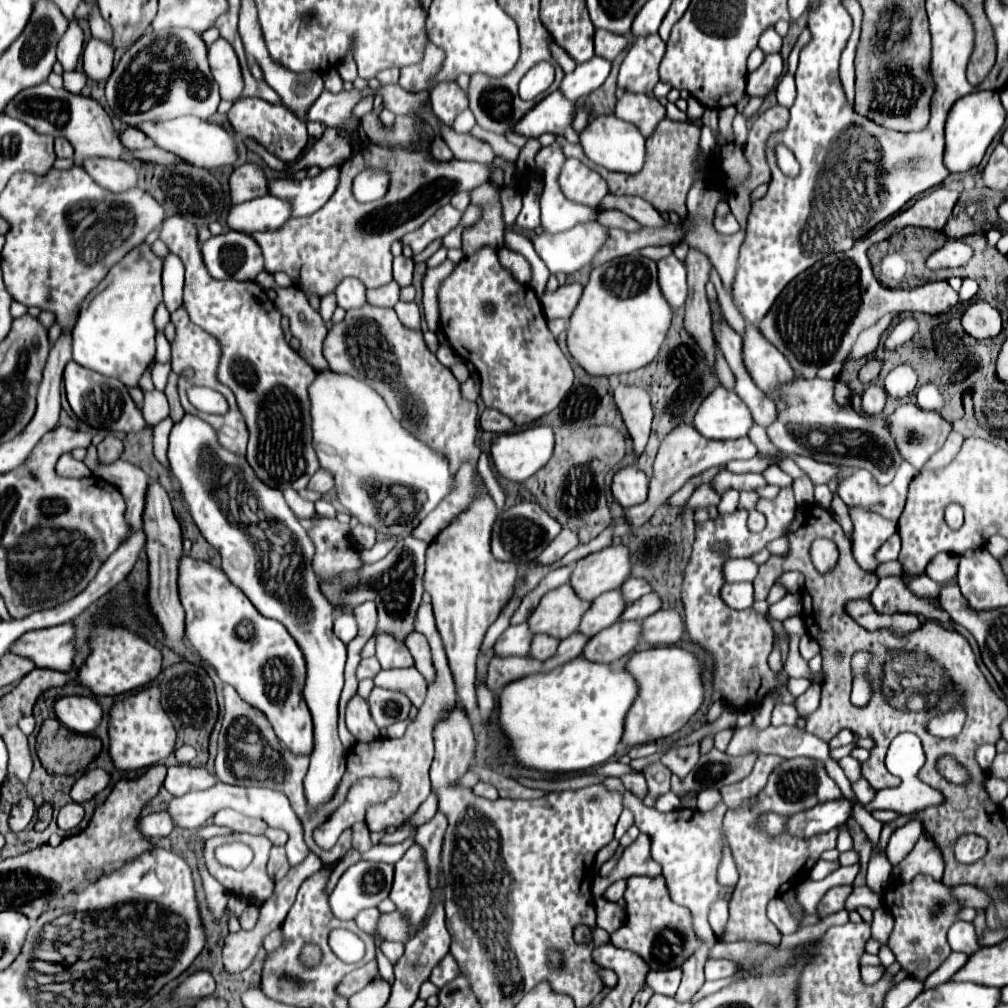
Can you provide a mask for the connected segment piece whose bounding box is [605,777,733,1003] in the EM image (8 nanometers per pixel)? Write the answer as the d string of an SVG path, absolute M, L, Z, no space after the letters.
M617 777L605 779L605 787L609 791L621 791L623 793L623 805L629 807L635 813L635 825L639 827L639 831L643 831L651 837L651 855L663 867L663 877L667 881L671 899L677 901L679 905L689 907L691 913L693 913L695 931L703 939L703 947L683 963L683 979L681 979L681 985L675 993L677 1001L681 1001L681 1003L691 1001L691 997L705 983L703 965L705 965L705 959L707 959L707 951L717 941L709 923L707 923L709 907L717 899L729 901L731 893L733 893L733 885L725 887L717 881L717 867L719 867L721 857L723 857L721 821L723 821L727 807L725 807L725 803L719 803L717 807L713 807L711 811L705 811L705 813L701 813L697 809L677 809L673 813L659 813L653 807L645 807L641 799L637 799L629 791L625 791L623 783Z

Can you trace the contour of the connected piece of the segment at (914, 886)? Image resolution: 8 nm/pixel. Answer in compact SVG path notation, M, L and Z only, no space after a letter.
M919 874L910 883L891 883L883 893L883 905L895 919L887 945L895 953L901 969L913 979L925 981L951 953L947 932L957 921L959 911L964 909L951 895L951 888L931 876Z

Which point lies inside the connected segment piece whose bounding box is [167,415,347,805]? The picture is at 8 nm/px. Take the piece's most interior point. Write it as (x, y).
(205, 471)

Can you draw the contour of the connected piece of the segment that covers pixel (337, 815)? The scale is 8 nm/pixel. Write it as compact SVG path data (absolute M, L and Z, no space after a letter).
M389 777L357 779L351 785L345 801L313 833L315 843L321 845L323 849L331 849L345 829L365 819L365 811L369 805L385 803L395 793L397 793L397 779L389 779Z

